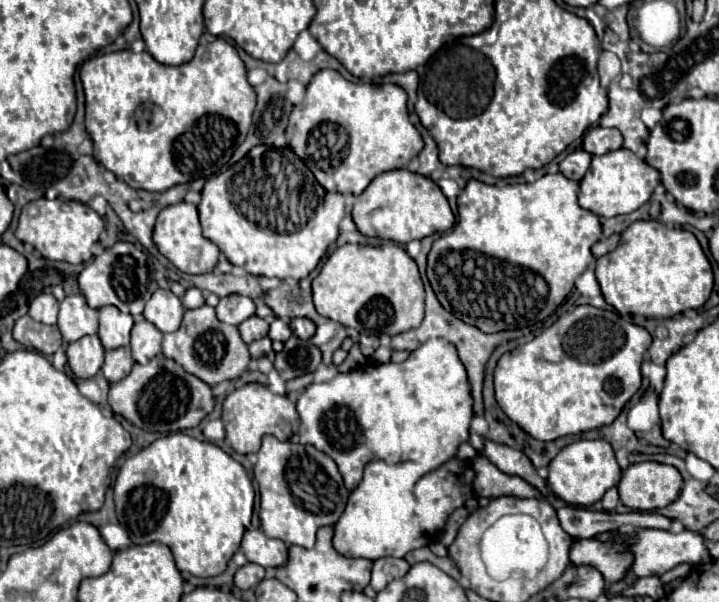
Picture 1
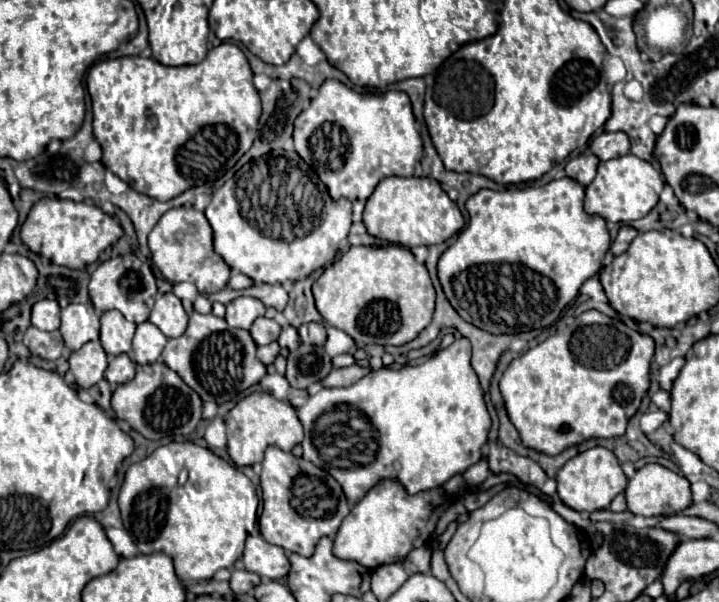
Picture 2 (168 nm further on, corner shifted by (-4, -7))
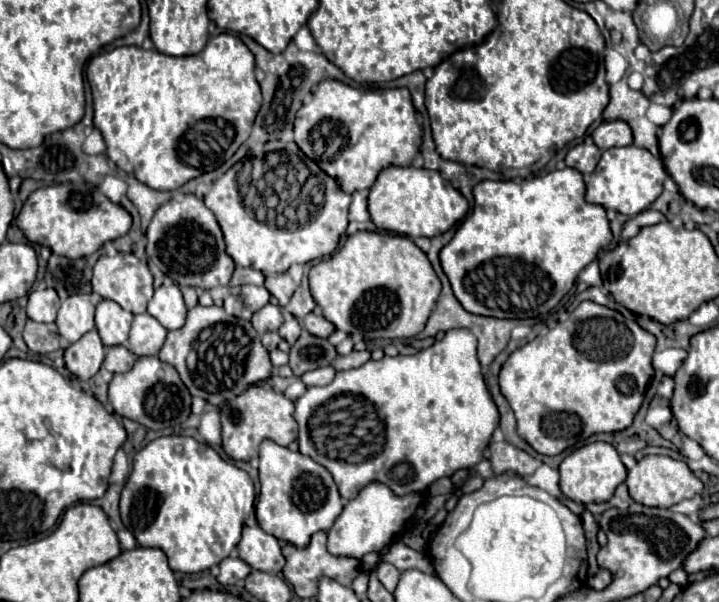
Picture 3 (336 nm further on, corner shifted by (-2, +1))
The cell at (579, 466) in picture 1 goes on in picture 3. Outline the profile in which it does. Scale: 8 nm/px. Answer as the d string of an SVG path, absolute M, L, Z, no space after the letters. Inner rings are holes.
M593 442L587 444L575 452L571 452L559 466L561 474L561 492L565 498L575 500L579 504L591 504L591 502L607 502L615 488L625 482L627 470L617 454L617 450L607 442Z

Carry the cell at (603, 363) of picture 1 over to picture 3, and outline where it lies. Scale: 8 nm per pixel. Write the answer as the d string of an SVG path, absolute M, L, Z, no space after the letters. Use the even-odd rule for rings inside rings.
M581 302L565 322L557 324L545 336L537 336L517 348L501 368L499 386L515 412L517 434L535 452L555 456L567 450L567 444L583 442L597 432L619 432L629 428L643 404L647 384L655 374L651 366L653 350L655 336L643 330L635 320L627 324L627 318L617 310L595 302Z

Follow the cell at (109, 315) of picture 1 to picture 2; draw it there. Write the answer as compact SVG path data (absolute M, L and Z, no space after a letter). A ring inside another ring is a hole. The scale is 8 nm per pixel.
M111 310L101 316L101 344L109 358L129 352L133 334L135 334L135 324L123 320L119 312Z

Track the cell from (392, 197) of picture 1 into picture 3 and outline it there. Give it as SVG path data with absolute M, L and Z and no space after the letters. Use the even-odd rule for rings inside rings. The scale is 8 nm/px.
M389 166L379 172L377 182L369 190L369 214L375 226L409 238L439 236L464 220L468 210L469 204L463 194L443 180L437 170Z

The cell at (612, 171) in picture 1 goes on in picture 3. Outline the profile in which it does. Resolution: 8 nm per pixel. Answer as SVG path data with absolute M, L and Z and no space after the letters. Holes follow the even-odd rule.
M637 146L609 148L603 152L597 168L587 178L587 200L615 212L635 216L647 210L663 192L663 180L667 178L665 166L649 150Z

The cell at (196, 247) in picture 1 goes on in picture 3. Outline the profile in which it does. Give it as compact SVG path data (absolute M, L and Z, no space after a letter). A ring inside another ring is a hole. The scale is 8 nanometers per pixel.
M181 194L179 198L171 198L161 204L147 228L147 238L149 260L177 286L211 290L229 284L235 262L225 252L223 232L215 220L215 214L197 196Z

